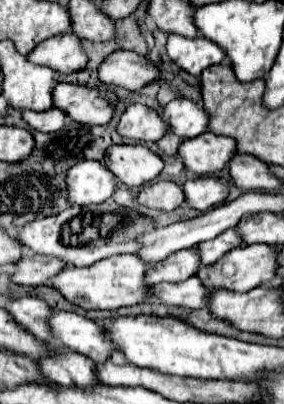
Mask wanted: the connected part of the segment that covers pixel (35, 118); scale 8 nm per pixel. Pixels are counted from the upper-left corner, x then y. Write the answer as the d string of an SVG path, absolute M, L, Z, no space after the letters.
M50 108L46 112L32 112L32 110L24 110L22 112L22 118L26 120L26 124L32 128L32 130L38 130L38 132L56 132L64 126L64 118L66 114L60 112L58 108Z

